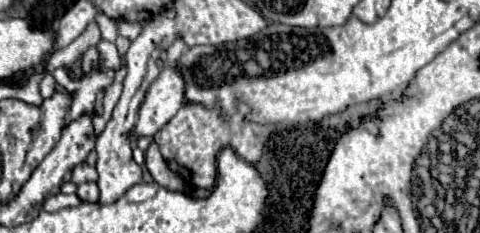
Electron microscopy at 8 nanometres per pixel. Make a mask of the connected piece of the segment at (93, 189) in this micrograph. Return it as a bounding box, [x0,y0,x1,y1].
[78,183,98,203]

